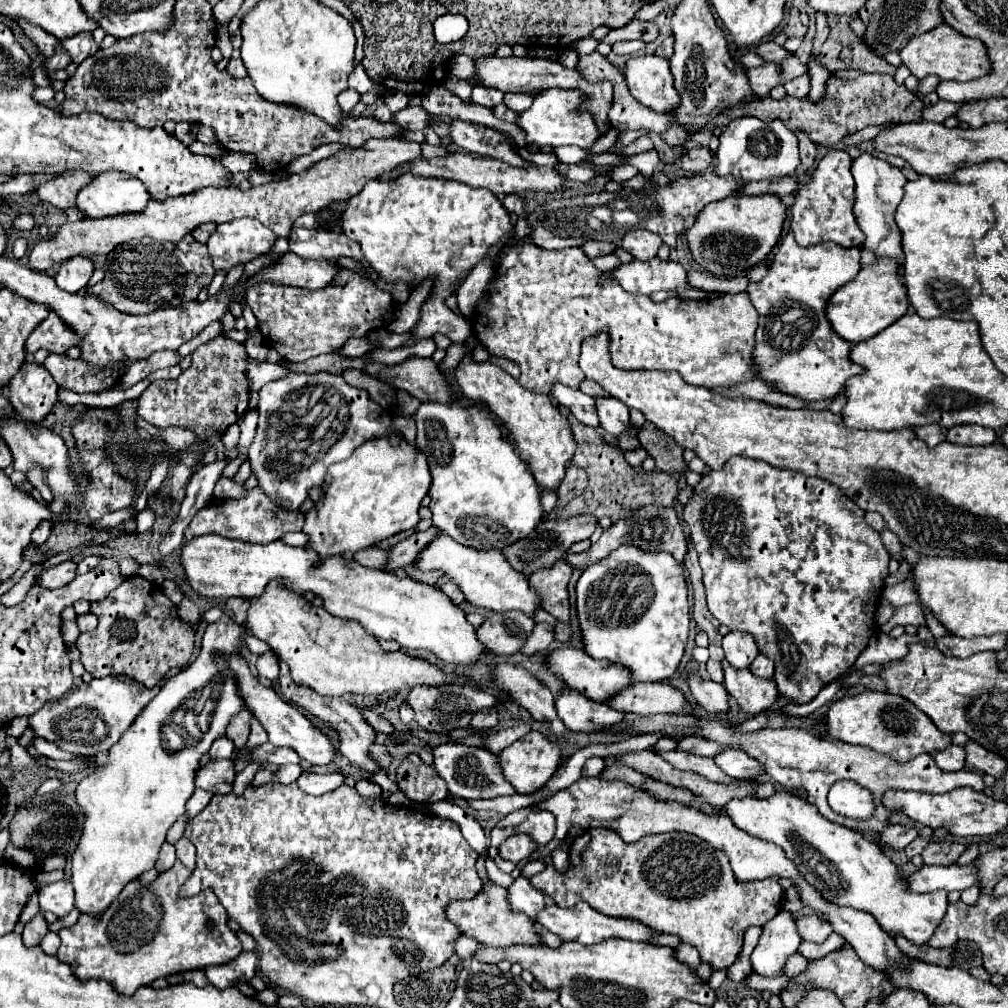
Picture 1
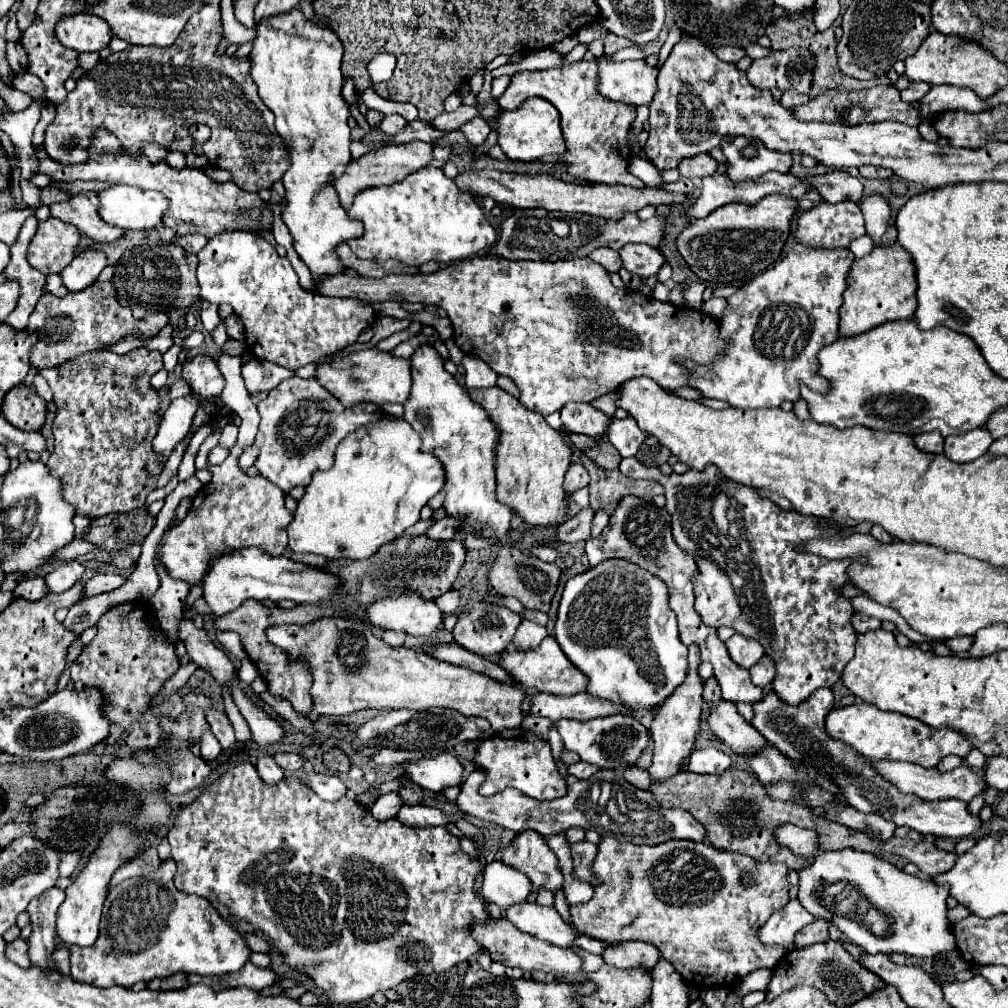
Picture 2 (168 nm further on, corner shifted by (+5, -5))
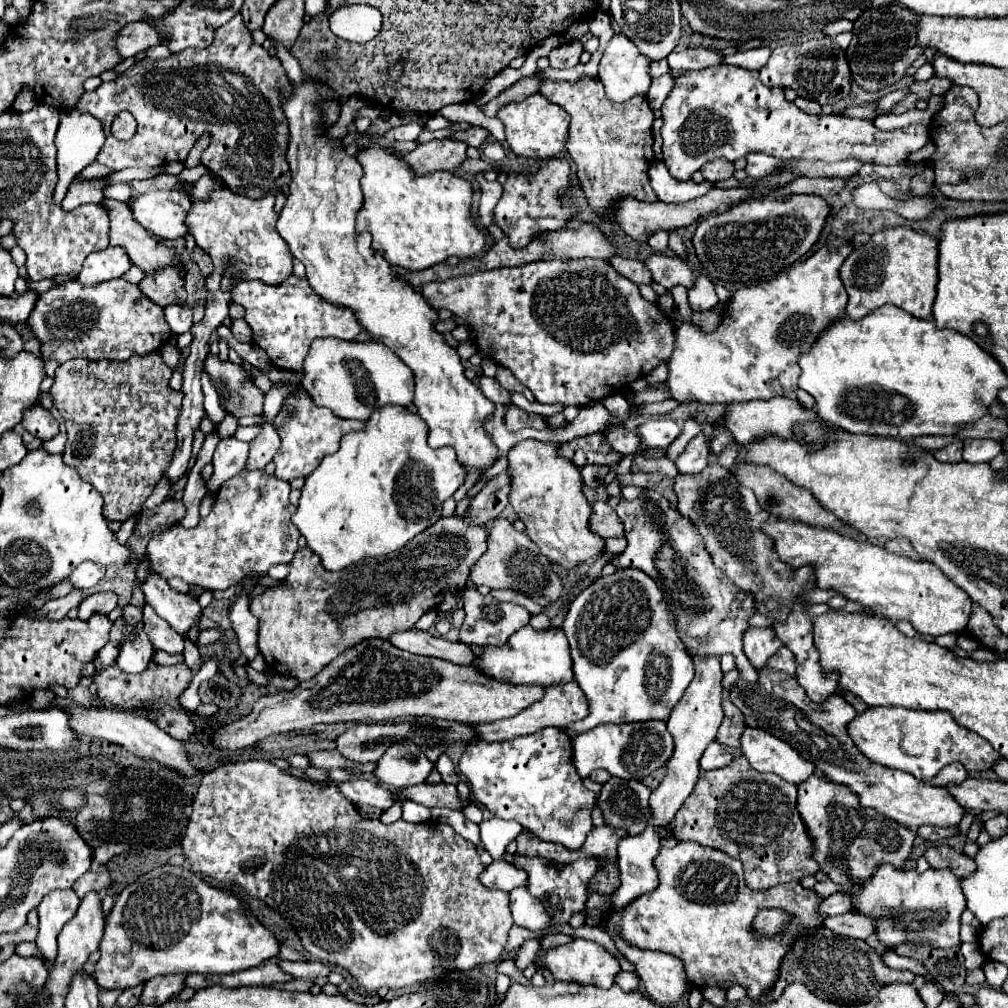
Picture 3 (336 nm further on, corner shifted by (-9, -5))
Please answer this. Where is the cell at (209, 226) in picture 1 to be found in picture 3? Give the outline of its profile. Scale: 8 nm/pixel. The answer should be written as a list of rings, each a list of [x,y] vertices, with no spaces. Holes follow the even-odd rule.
[[[187,235],[185,241],[187,241],[187,253],[189,253],[191,259],[199,265],[201,273],[203,273],[205,277],[209,277],[211,271],[213,271],[213,263],[211,263],[211,257],[207,255],[207,251],[203,251],[201,247],[197,247],[197,243],[195,243],[195,239],[193,239],[191,235]]]

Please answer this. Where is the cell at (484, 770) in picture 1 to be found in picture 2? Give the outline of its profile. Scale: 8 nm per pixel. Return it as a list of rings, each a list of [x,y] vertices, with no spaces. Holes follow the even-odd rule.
[[[441,753],[437,757],[407,761],[405,775],[419,787],[439,793],[449,785],[459,785],[463,767],[451,753]]]

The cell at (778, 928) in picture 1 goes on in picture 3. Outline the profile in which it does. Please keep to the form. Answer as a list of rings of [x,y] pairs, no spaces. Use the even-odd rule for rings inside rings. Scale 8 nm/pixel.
[[[837,891],[831,897],[823,899],[823,903],[817,907],[817,913],[823,917],[831,917],[831,915],[843,915],[851,909],[853,907],[851,907],[851,901],[847,899],[847,895],[843,891]]]

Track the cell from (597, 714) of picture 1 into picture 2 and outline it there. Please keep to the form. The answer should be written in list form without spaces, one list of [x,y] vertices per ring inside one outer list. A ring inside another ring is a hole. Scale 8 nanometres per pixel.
[[[609,715],[609,717],[599,717],[591,721],[573,721],[573,719],[561,719],[555,723],[557,731],[563,737],[565,749],[577,753],[581,761],[593,763],[599,769],[617,769],[623,771],[629,765],[633,765],[645,747],[649,745],[649,729],[643,727],[633,715]]]

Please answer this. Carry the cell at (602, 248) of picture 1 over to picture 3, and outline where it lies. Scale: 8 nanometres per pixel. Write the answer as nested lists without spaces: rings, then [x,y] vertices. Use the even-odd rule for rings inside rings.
[[[611,257],[609,263],[615,267],[615,271],[627,279],[631,279],[633,283],[641,285],[649,285],[651,283],[651,273],[647,271],[645,263],[643,261],[637,261],[637,259],[627,259],[627,257]]]

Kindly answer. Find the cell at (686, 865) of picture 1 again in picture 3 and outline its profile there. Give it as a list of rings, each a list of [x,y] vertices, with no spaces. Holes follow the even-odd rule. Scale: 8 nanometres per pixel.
[[[679,841],[671,849],[661,847],[655,859],[655,867],[659,871],[659,887],[651,893],[641,895],[639,899],[633,899],[627,907],[623,907],[623,911],[609,911],[597,927],[609,935],[621,935],[631,947],[661,951],[683,959],[691,985],[699,989],[715,985],[727,989],[737,983],[747,987],[749,999],[757,999],[763,989],[771,987],[779,979],[779,963],[783,961],[783,955],[791,949],[791,943],[799,937],[799,933],[821,927],[823,917],[815,915],[815,907],[821,903],[821,899],[815,895],[813,889],[805,889],[799,879],[793,879],[791,883],[775,885],[767,891],[751,891],[743,881],[743,865],[723,851],[703,847],[693,841]],[[761,909],[783,909],[787,915],[791,915],[793,919],[787,931],[773,937],[753,933],[751,925]],[[717,961],[723,961],[723,967],[717,967]]]

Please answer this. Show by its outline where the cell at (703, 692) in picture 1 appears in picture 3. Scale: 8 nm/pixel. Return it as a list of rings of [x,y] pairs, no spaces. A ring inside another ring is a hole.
[[[745,727],[741,735],[741,751],[753,769],[775,773],[793,785],[815,773],[813,763],[807,763],[807,759],[803,759],[791,745],[763,729]]]

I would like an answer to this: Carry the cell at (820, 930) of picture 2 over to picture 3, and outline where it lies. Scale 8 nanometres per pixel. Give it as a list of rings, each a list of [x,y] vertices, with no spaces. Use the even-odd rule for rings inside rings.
[[[849,911],[847,915],[827,917],[823,921],[823,927],[831,929],[837,935],[855,937],[855,939],[867,939],[875,931],[875,921],[871,917],[865,917],[865,915],[859,915],[855,911]]]

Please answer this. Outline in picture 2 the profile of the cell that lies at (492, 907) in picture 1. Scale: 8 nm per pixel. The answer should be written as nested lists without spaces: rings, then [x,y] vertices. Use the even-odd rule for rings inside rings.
[[[489,919],[487,925],[475,925],[473,937],[481,943],[485,951],[489,951],[491,959],[497,963],[503,963],[507,967],[519,967],[523,971],[543,971],[545,975],[551,975],[551,979],[563,979],[569,975],[575,975],[581,971],[581,957],[571,947],[553,947],[553,943],[545,943],[533,935],[517,931],[507,919]]]

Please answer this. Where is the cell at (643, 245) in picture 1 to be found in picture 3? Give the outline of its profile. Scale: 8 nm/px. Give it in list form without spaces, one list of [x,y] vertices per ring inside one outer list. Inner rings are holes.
[[[651,253],[645,259],[647,269],[653,275],[653,281],[663,285],[665,289],[673,289],[675,285],[685,285],[691,287],[695,277],[689,265],[677,257],[677,255],[667,255],[667,253]]]

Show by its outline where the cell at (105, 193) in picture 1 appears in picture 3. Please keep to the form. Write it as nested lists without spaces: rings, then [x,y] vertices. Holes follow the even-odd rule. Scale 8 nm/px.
[[[177,189],[151,191],[131,197],[129,207],[133,219],[155,237],[177,239],[187,233],[185,215],[191,207],[187,193],[181,193]]]

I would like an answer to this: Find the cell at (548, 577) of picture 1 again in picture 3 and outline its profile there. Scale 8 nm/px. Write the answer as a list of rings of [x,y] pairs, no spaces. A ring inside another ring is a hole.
[[[497,519],[489,535],[487,553],[471,567],[471,581],[475,585],[487,585],[491,589],[511,589],[529,595],[535,603],[547,607],[555,603],[563,593],[563,579],[555,573],[553,563],[539,551],[539,547],[525,535],[515,531],[507,519]]]

